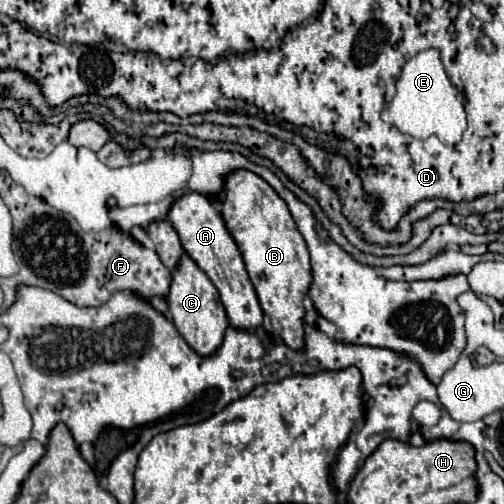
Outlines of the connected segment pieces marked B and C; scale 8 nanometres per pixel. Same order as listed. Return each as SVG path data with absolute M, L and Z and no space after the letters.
M238 170L232 172L226 180L224 186L224 196L222 196L222 216L226 220L226 228L232 234L232 238L236 240L246 270L250 274L250 280L254 284L254 290L258 294L260 306L264 310L264 314L270 318L270 326L274 328L274 332L278 334L278 338L292 350L304 350L304 314L306 308L302 304L302 298L308 294L310 286L312 286L312 266L310 266L310 254L306 248L306 242L302 238L302 234L298 232L292 214L286 206L286 202L256 174L248 172L248 170Z
M184 254L180 258L178 268L172 270L168 308L174 318L176 330L184 336L184 340L196 354L210 356L218 350L218 346L224 340L224 332L228 328L228 316L224 306L220 304L216 286L210 282L210 278L196 266L196 262L188 254Z

